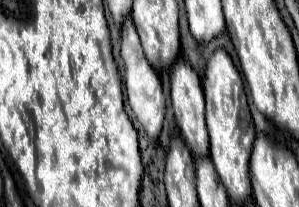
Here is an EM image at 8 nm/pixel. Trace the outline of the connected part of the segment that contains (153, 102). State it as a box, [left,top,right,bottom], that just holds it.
[121,16,165,140]

